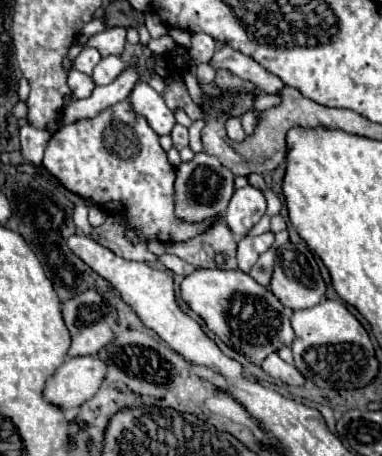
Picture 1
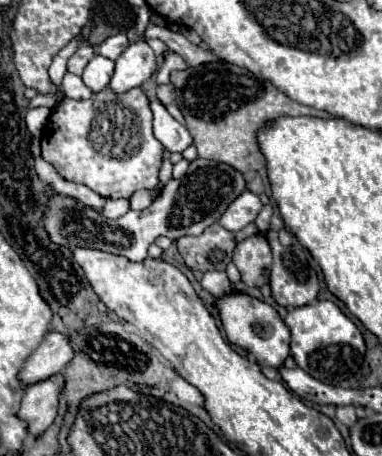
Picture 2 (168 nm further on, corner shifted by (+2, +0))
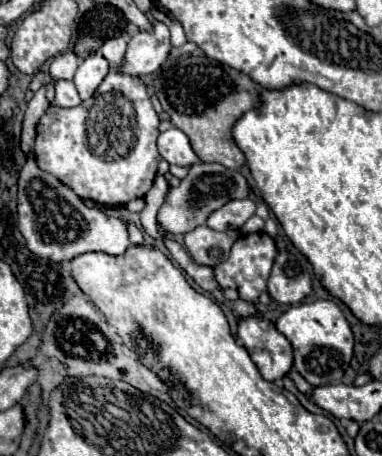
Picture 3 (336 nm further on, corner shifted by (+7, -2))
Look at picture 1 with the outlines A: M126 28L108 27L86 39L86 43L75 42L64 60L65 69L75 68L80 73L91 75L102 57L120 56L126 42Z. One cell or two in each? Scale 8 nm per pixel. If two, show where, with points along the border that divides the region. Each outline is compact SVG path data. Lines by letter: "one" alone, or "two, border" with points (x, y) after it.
A: two, border (102, 56), (93, 47), (86, 47), (70, 63), (71, 66)

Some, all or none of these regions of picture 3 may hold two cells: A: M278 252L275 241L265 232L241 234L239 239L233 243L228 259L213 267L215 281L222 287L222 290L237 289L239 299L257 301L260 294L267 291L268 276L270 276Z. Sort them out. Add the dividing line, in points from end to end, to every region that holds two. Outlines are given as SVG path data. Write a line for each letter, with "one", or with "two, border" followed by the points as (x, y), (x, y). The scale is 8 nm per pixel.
A: one

